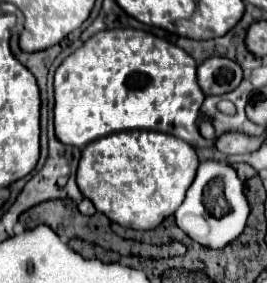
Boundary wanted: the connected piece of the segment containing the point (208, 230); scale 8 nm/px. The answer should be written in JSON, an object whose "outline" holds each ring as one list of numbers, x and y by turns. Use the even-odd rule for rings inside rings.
{"outline":[[215,159,201,161,197,177,189,187,185,201,175,211,179,229,183,229,193,241,197,241,203,247,223,249,243,233,247,217,251,213,251,205,243,189,245,189,243,181,237,177,237,171,227,161,215,161]]}

